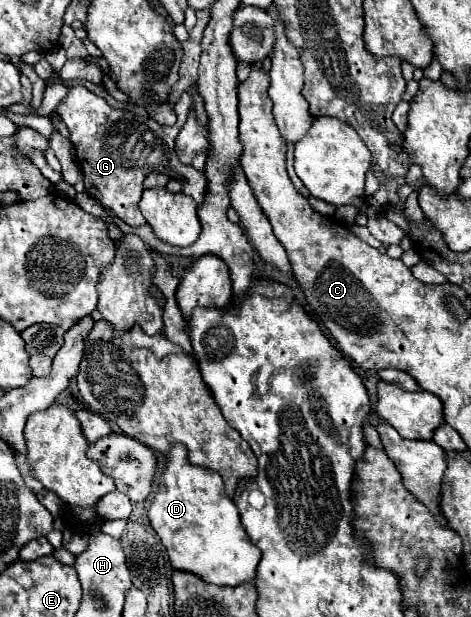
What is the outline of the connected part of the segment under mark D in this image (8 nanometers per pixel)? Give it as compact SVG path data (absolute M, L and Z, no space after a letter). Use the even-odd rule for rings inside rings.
M178 443L168 449L166 465L158 477L158 487L148 509L150 525L160 535L170 565L214 585L236 587L244 581L254 581L260 549L250 543L240 523L240 513L226 495L224 479L212 469L192 465L186 453L188 449Z

